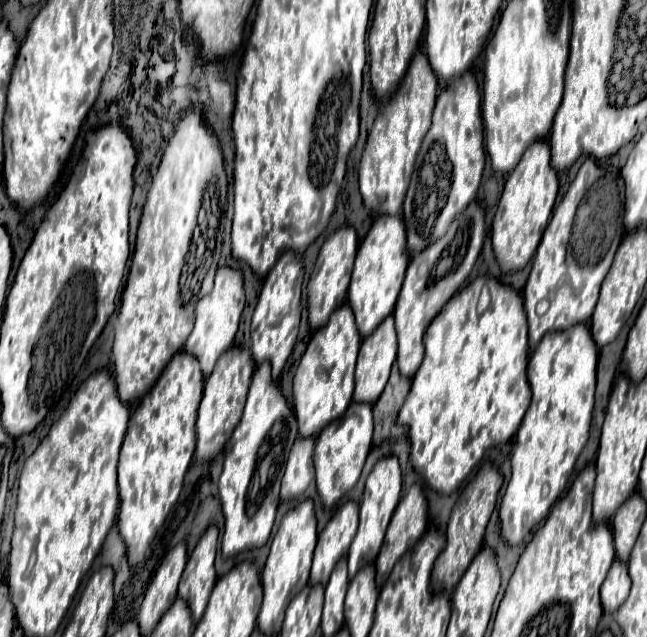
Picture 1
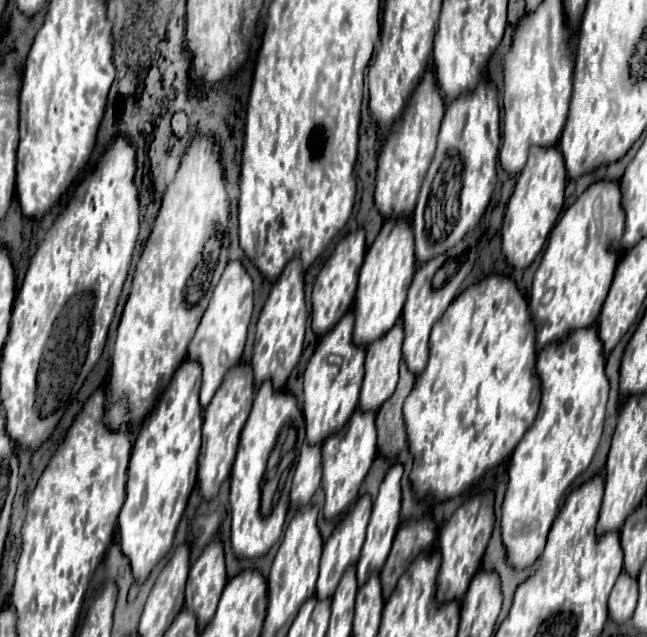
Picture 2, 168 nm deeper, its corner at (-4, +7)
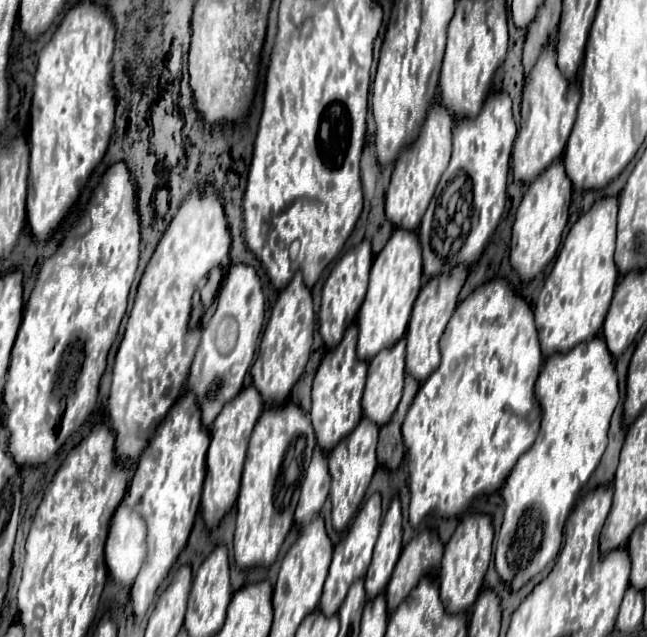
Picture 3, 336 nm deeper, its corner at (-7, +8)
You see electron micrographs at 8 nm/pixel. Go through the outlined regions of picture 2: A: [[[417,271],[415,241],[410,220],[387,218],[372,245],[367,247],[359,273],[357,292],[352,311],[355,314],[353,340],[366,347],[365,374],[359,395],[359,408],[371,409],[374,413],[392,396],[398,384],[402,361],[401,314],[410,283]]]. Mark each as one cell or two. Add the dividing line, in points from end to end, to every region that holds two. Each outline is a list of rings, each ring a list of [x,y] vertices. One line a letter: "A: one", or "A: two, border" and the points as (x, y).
A: two, border (400, 319), (383, 334), (366, 347)

